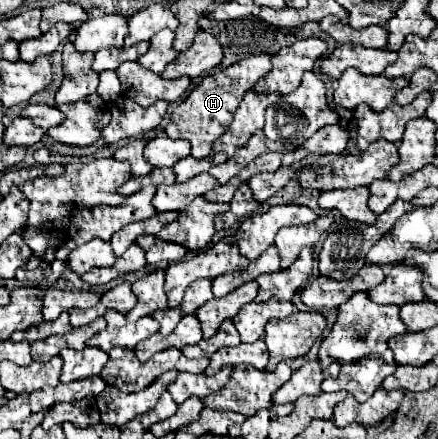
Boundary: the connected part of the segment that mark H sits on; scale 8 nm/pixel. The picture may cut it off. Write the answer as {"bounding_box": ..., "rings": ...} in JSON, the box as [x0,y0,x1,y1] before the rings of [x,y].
{"bounding_box":[165,55,271,159],"rings":[[[255,55],[255,57],[237,61],[237,63],[229,65],[227,69],[221,69],[221,71],[215,71],[215,73],[203,77],[201,83],[187,95],[187,99],[181,101],[173,109],[169,123],[165,125],[165,133],[173,139],[191,141],[191,157],[195,157],[195,159],[207,157],[211,153],[213,141],[219,139],[225,133],[225,129],[229,127],[245,91],[251,89],[269,69],[271,69],[271,57]]]}

